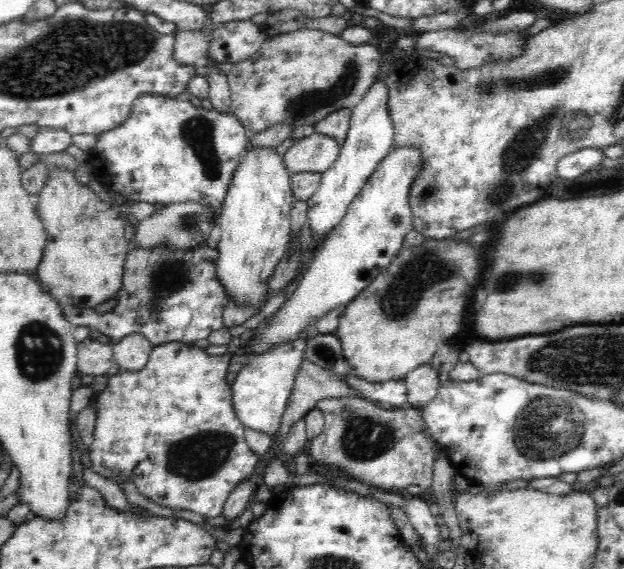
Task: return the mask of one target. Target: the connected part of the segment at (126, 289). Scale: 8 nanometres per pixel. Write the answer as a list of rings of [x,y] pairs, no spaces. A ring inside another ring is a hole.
[[[206,243],[192,250],[170,250],[167,246],[138,247],[128,251],[126,274],[122,288],[116,294],[116,308],[108,314],[85,311],[76,306],[62,305],[66,320],[75,328],[84,326],[90,331],[110,337],[112,344],[130,334],[142,334],[153,347],[168,342],[193,345],[223,327],[223,306],[227,291],[219,279],[218,251]]]

